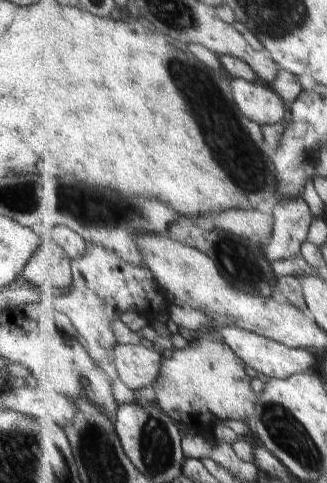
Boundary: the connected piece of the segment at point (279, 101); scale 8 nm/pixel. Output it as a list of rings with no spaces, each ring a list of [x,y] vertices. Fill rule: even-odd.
[[[231,77],[231,88],[239,110],[245,116],[261,126],[285,124],[285,109],[290,111],[290,107],[285,106],[283,98],[269,84]]]

